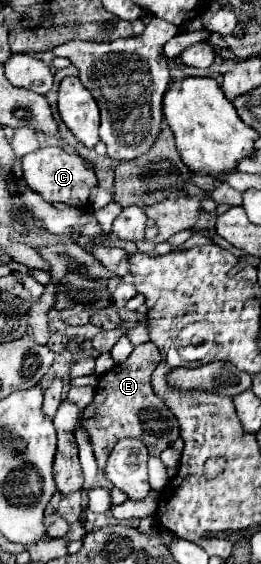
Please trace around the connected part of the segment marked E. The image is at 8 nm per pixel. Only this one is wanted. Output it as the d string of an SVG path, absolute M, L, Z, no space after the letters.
M141 343L133 349L133 353L123 361L123 365L117 365L115 369L107 371L99 377L99 385L95 391L95 399L85 407L81 425L85 427L87 435L91 437L93 453L99 463L99 471L105 469L105 463L121 439L139 439L147 445L149 455L159 455L167 447L173 445L173 441L179 437L179 425L169 407L153 393L151 389L151 373L159 365L161 355L153 343Z

